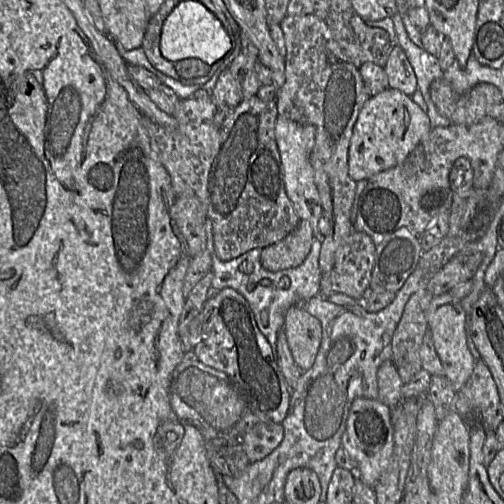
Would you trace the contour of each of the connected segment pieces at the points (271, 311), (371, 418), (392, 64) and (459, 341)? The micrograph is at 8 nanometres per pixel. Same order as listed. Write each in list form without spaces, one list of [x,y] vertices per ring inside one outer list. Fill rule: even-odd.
[[[314,239],[311,250],[304,262],[295,268],[271,272],[264,269],[260,263],[260,248],[252,249],[239,258],[246,265],[241,266],[239,275],[234,275],[227,280],[227,286],[247,292],[246,300],[254,314],[259,330],[268,340],[272,351],[276,353],[276,343],[279,331],[282,330],[285,314],[293,306],[302,306],[320,291],[320,280],[322,272],[319,267],[319,255],[321,250],[321,240]],[[248,284],[254,284],[253,290],[248,290]]]
[[[360,397],[350,407],[347,425],[341,439],[342,448],[357,462],[356,480],[374,487],[387,470],[394,452],[391,407],[378,399]]]
[[[400,45],[393,46],[384,70],[391,88],[398,89],[409,96],[418,90],[416,74]]]
[[[450,292],[434,296],[429,304],[427,323],[435,350],[442,363],[444,376],[452,384],[454,390],[458,392],[465,386],[477,362],[467,345],[465,312],[461,301],[454,298]]]

